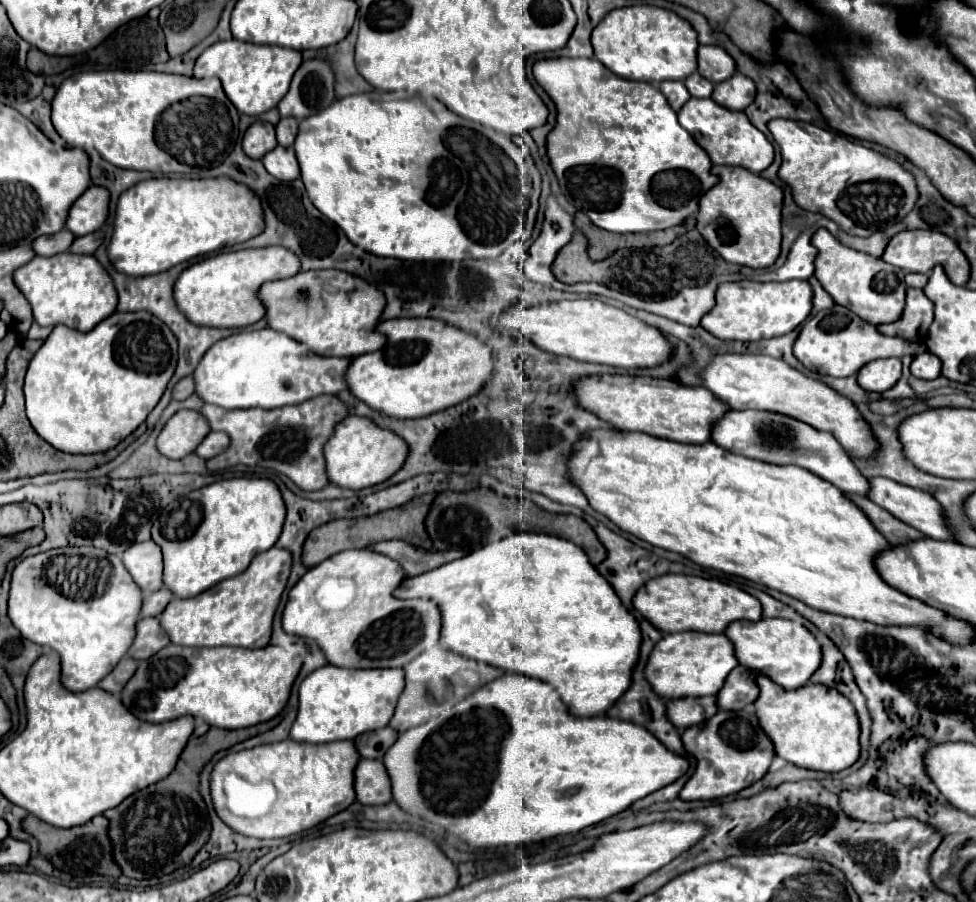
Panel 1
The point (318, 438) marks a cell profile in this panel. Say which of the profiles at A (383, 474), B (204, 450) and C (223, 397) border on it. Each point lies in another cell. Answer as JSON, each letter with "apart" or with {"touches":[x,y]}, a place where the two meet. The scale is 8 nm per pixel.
{"A":{"touches":[325,444]},"B":{"touches":[226,447]},"C":{"touches":[267,408]}}

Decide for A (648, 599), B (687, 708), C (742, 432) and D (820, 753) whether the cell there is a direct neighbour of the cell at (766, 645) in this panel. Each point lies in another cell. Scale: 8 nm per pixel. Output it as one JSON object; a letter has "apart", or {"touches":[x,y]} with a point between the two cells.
{"A":{"touches":[742,619]},"B":"apart","C":"apart","D":{"touches":[782,685]}}

